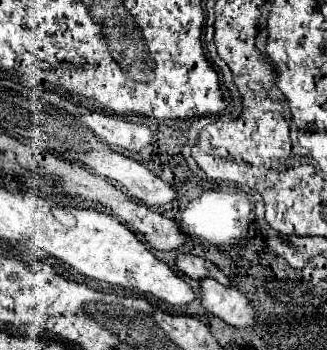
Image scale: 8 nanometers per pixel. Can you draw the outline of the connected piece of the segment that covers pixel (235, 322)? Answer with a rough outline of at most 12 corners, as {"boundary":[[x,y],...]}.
{"boundary":[[202,279],[202,307],[238,329],[258,313],[234,287]]}

